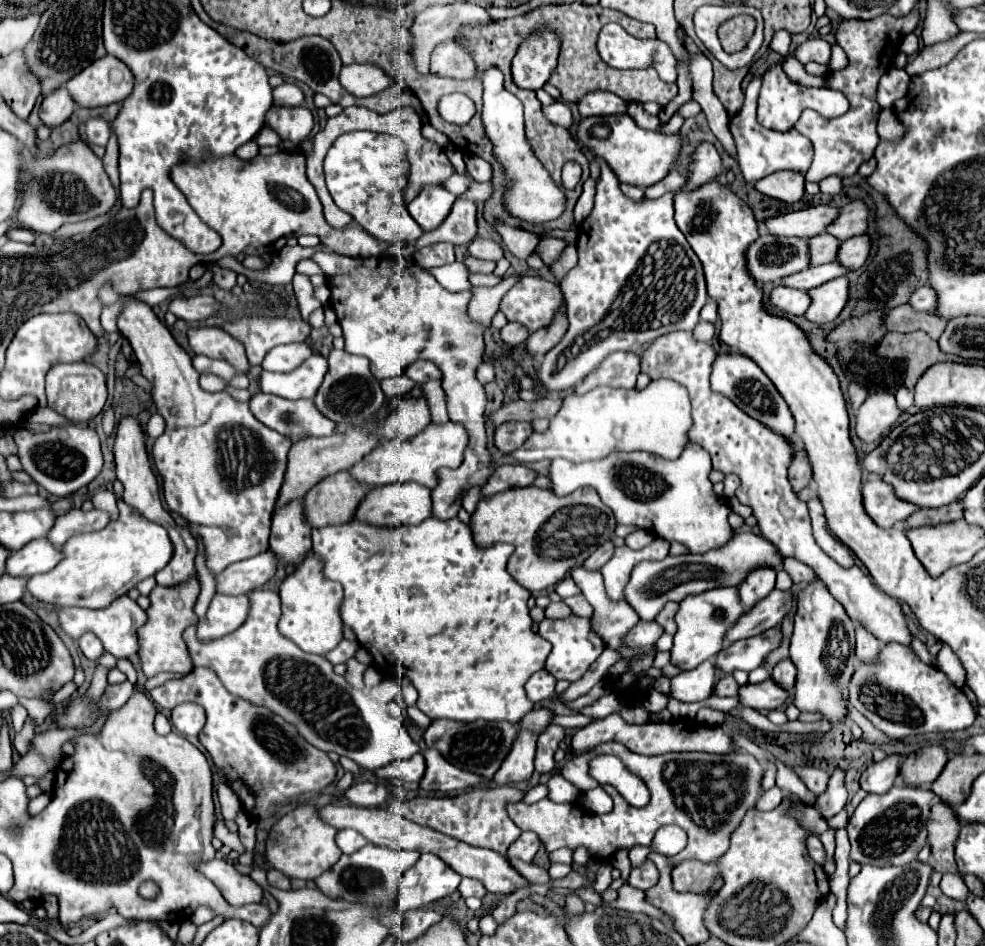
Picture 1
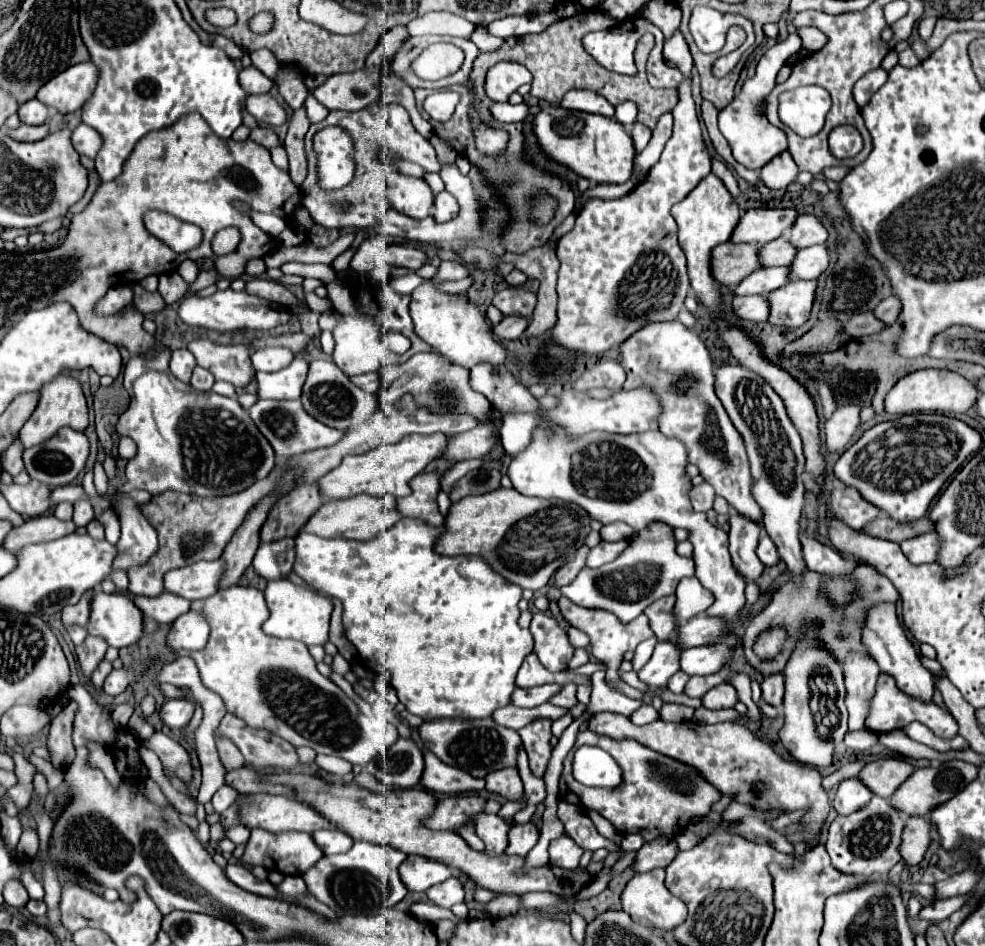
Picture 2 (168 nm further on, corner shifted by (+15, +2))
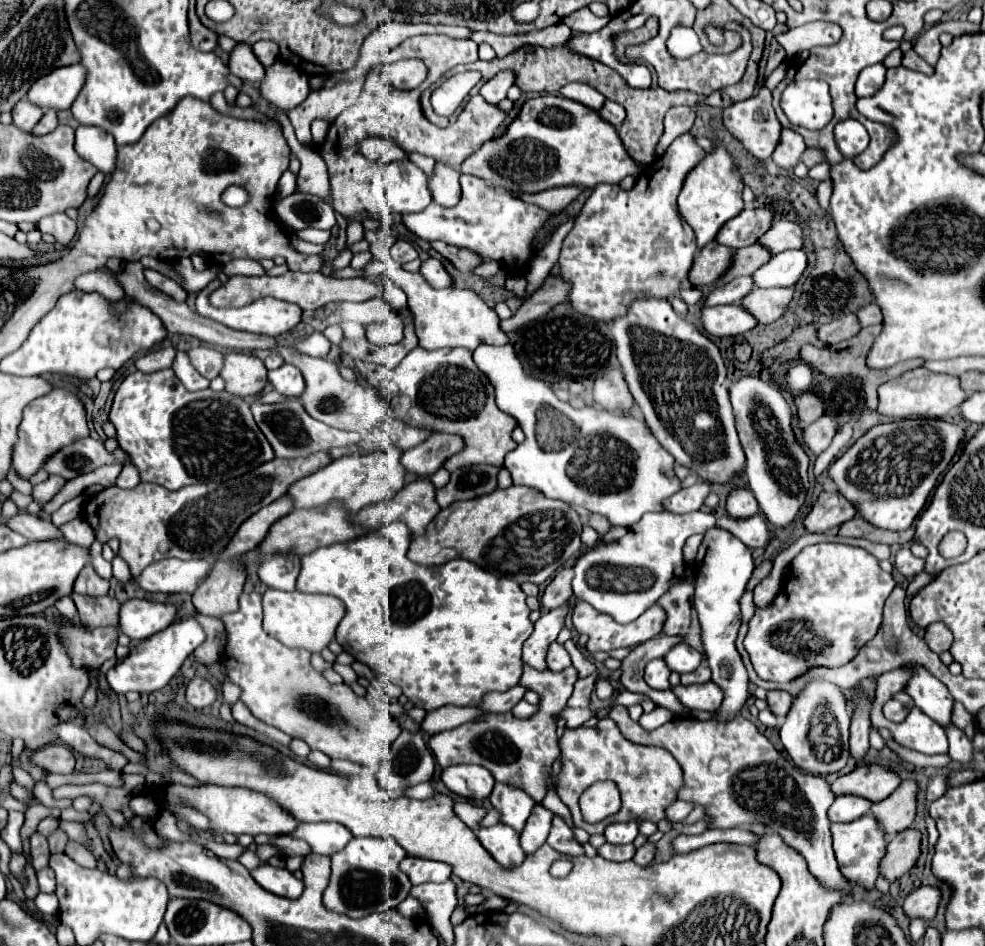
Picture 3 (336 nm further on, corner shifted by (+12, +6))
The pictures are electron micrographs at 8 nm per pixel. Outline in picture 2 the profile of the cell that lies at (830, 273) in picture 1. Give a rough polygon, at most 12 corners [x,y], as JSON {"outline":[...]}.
{"outline":[[787,266],[757,270],[735,286],[739,296],[769,294],[791,280]]}

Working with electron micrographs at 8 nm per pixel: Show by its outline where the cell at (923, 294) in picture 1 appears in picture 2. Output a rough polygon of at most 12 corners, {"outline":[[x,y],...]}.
{"outline":[[885,298],[873,312],[885,324],[897,322],[901,300]]}

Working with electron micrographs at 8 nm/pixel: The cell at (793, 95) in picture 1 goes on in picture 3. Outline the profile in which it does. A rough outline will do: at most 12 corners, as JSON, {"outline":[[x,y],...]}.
{"outline":[[792,82],[782,110],[794,126],[820,130],[832,120],[828,84]]}

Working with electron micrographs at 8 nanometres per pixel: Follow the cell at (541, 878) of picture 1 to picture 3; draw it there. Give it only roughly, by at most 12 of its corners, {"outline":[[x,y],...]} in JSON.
{"outline":[[456,802],[454,812],[468,828],[478,828],[486,814],[470,802]]}

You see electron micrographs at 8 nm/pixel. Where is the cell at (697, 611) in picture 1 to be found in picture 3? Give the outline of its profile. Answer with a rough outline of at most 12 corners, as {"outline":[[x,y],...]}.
{"outline":[[664,660],[646,664],[644,680],[654,690],[668,690],[670,670]]}

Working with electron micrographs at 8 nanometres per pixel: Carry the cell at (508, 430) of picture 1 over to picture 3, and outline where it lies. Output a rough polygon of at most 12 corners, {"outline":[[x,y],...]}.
{"outline":[[430,434],[402,454],[402,468],[430,476],[460,452],[460,438]]}

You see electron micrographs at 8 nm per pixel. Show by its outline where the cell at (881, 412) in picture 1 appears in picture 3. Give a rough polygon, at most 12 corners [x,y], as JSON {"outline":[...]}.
{"outline":[[822,416],[802,430],[802,442],[810,452],[828,448],[836,422]]}

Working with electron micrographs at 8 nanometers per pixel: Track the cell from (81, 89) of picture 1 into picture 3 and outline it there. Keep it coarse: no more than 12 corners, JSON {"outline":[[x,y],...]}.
{"outline":[[64,66],[36,80],[26,100],[68,110],[84,68]]}

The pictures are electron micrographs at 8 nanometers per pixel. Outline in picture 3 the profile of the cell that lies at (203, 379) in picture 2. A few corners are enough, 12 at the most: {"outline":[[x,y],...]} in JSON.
{"outline":[[206,346],[188,350],[190,364],[208,380],[224,366],[224,352]]}

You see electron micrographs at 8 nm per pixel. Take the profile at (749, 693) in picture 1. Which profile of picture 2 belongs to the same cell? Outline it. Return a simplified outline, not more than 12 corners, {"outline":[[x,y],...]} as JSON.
{"outline":[[727,682],[703,696],[703,706],[733,708],[739,702],[737,690]]}

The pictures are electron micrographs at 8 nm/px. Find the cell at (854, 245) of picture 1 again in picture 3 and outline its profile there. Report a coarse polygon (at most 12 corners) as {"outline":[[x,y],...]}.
{"outline":[[802,250],[772,256],[752,274],[756,288],[788,288],[806,268]]}

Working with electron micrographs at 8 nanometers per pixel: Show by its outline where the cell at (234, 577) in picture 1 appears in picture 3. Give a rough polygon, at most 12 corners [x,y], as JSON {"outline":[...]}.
{"outline":[[164,558],[132,576],[146,592],[192,594],[206,560]]}

